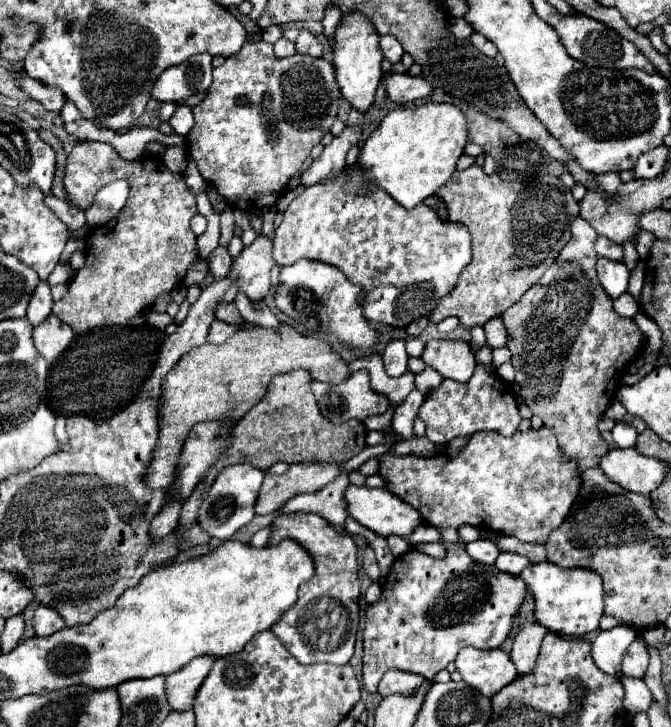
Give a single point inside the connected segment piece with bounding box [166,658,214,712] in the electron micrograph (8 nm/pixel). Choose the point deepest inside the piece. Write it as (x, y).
(181, 688)

